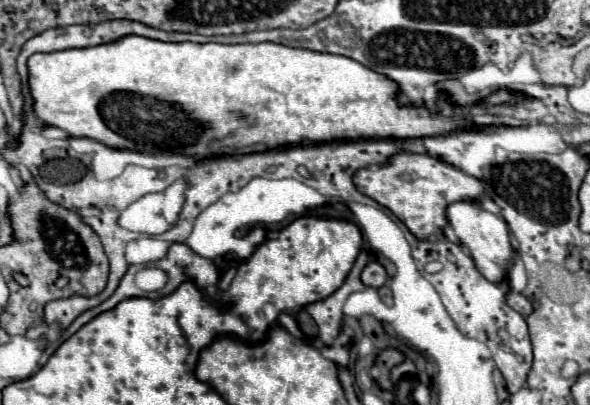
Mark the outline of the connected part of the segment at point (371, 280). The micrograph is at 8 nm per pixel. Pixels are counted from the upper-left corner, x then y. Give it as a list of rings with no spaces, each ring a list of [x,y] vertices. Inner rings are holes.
[[[372,261],[372,263],[368,263],[368,265],[364,267],[360,279],[362,279],[362,283],[364,283],[366,287],[374,287],[374,289],[378,289],[378,287],[382,287],[382,285],[386,283],[388,275],[386,275],[386,271],[384,271],[384,267],[382,267],[380,263]]]

